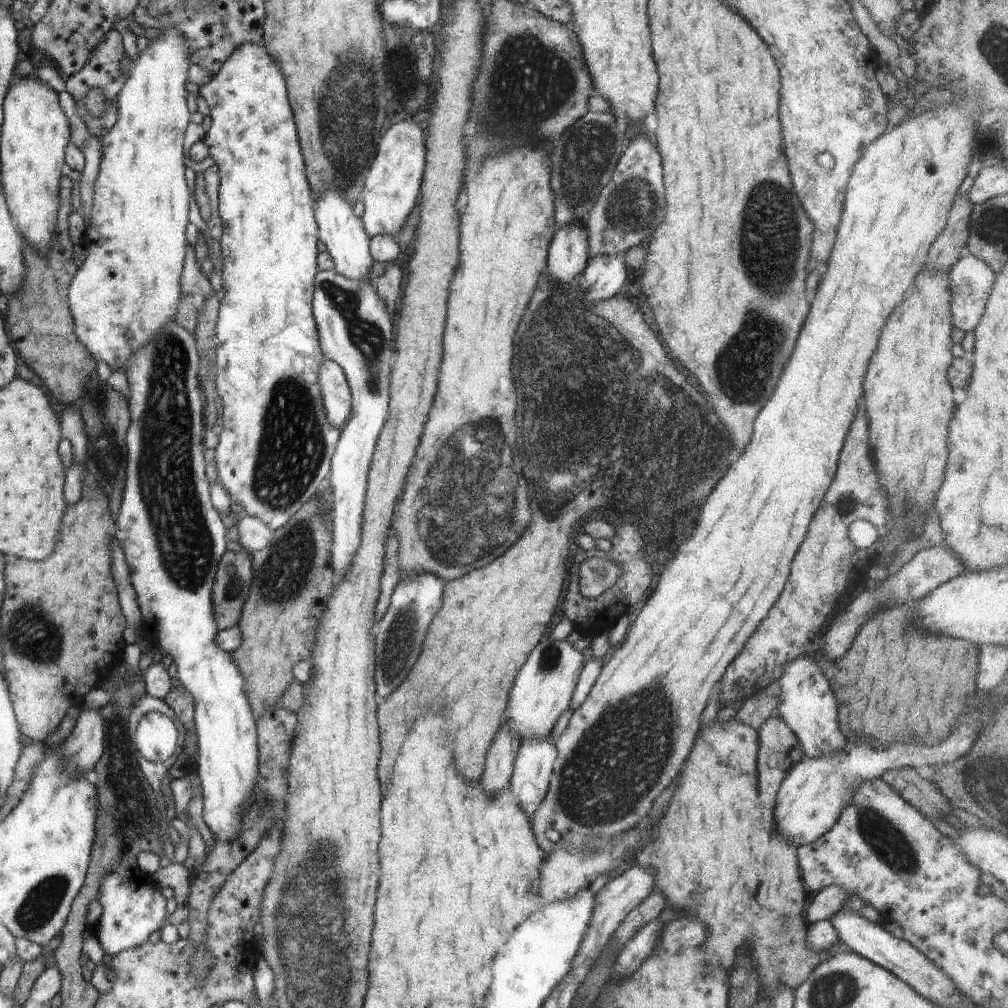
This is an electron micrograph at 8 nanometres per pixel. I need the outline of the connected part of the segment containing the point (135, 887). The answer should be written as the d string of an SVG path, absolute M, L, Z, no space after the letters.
M126 854L116 864L116 868L102 878L102 884L98 890L100 894L96 898L102 906L102 914L96 921L92 934L100 942L104 952L111 956L147 943L152 932L161 930L167 917L167 900L162 896L160 888L156 886L153 876L140 874L134 866L128 866L128 864L136 864L134 854Z

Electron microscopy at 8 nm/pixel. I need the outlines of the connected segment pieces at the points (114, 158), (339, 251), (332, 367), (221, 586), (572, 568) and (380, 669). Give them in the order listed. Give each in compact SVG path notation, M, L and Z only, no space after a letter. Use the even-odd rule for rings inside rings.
M158 24L161 28L161 36L156 40L152 40L148 48L140 51L138 60L131 63L128 71L128 82L124 84L124 88L120 91L116 102L113 104L114 112L112 114L112 122L108 129L108 134L100 138L102 144L102 158L100 161L98 176L94 184L93 190L93 208L90 208L90 222L86 225L85 235L90 238L90 245L87 247L88 255L83 264L77 268L76 276L72 280L71 290L68 291L67 297L70 305L71 315L74 317L75 333L81 341L88 347L88 352L92 353L95 362L98 360L104 361L109 368L114 370L126 370L128 360L132 360L132 354L136 356L136 352L140 352L140 348L144 348L146 344L150 344L150 340L156 338L156 332L160 332L170 320L175 320L176 312L178 312L178 303L180 302L181 292L180 284L184 259L186 258L186 226L188 226L188 210L190 206L190 193L186 186L184 178L184 134L188 123L191 121L191 114L187 107L187 97L190 97L186 91L185 84L188 80L188 68L191 66L188 60L188 48L186 48L186 40L180 34L179 29L167 28L165 24Z
M311 190L314 201L314 214L318 226L317 235L319 239L322 240L328 254L332 257L332 262L334 263L334 270L339 272L344 276L344 278L350 278L350 280L358 280L358 282L368 282L372 284L369 279L369 273L372 270L372 257L369 253L369 240L367 232L364 230L364 225L362 224L362 219L358 218L354 214L354 207L346 198L342 198L336 190L326 190L320 198L316 198L314 190Z
M324 358L318 372L318 384L326 420L330 426L342 430L352 414L351 390L342 368L336 362Z
M229 546L218 564L212 590L214 620L218 630L228 630L238 624L254 578L252 572L251 553L238 546Z
M624 524L620 528L616 528L614 538L611 540L612 548L608 552L600 551L596 547L590 550L583 550L575 547L573 555L569 559L568 571L570 572L570 584L568 596L564 601L564 618L572 622L572 626L582 632L589 634L600 634L611 629L622 616L630 616L632 612L636 612L636 608L642 606L642 598L648 590L651 568L646 562L644 549L645 544L633 524ZM599 557L602 560L617 560L622 566L622 576L618 578L618 584L614 584L612 588L608 588L602 596L598 598L586 598L579 589L579 568L588 558Z
M418 572L412 576L401 574L400 581L391 594L386 614L372 628L376 645L374 680L377 703L384 702L406 680L408 672L418 660L430 622L442 606L445 584L442 577L428 572Z

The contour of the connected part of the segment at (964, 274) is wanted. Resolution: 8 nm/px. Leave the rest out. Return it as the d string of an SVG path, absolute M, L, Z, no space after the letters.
M967 251L960 260L948 271L948 282L950 282L950 312L952 313L952 324L963 332L975 330L984 312L986 301L990 296L995 279L995 272L980 258L970 255Z

